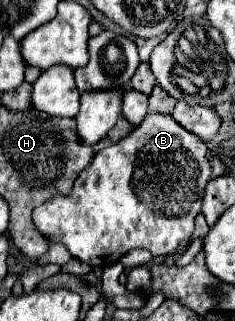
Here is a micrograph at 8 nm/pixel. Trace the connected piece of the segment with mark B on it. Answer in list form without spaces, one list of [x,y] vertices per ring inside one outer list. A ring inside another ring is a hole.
[[[149,113],[127,137],[95,153],[91,165],[77,177],[71,195],[53,197],[37,207],[33,221],[49,241],[65,245],[75,259],[91,267],[105,267],[109,261],[137,247],[151,251],[153,257],[163,257],[175,253],[181,243],[189,241],[195,217],[201,211],[205,185],[211,179],[207,145],[181,127],[171,115]]]

